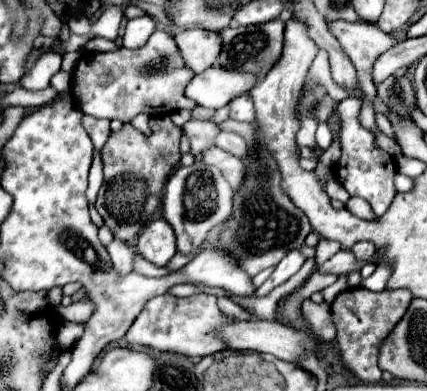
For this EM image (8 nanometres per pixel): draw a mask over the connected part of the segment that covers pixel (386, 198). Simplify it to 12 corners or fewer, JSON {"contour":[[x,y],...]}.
{"contour":[[360,98],[338,102],[350,196],[382,216],[396,196],[396,164],[358,122]]}

